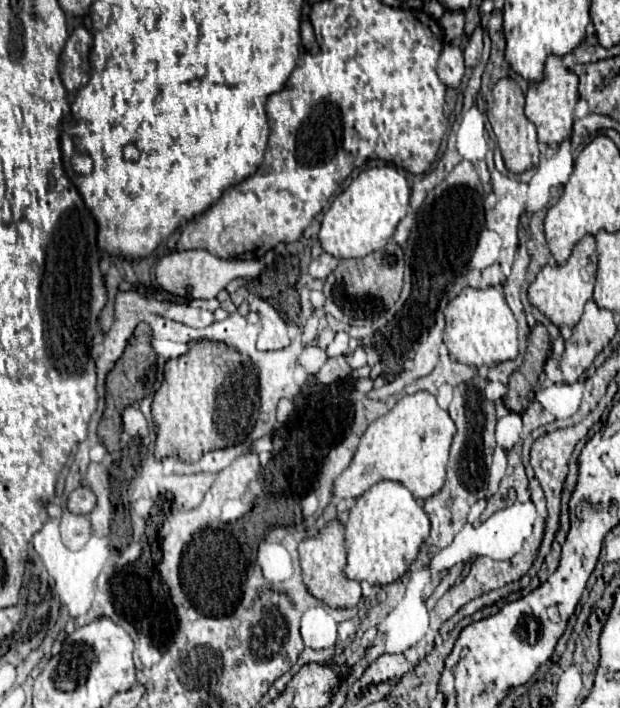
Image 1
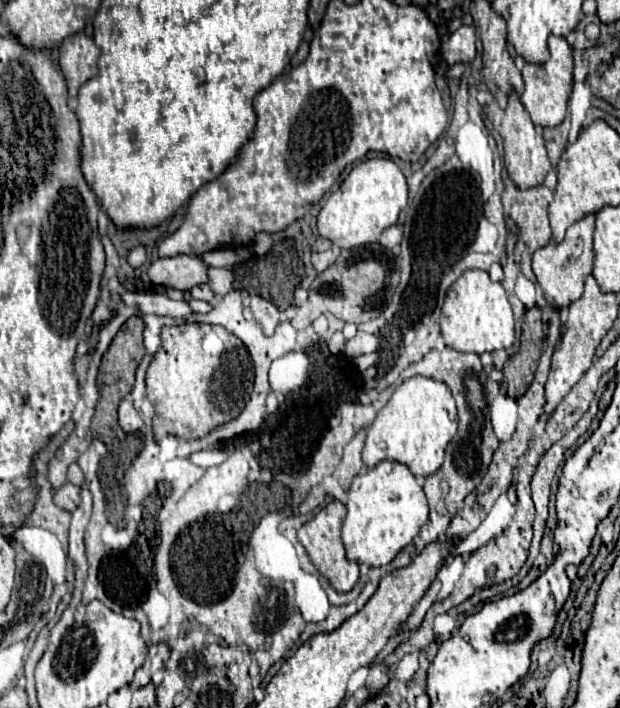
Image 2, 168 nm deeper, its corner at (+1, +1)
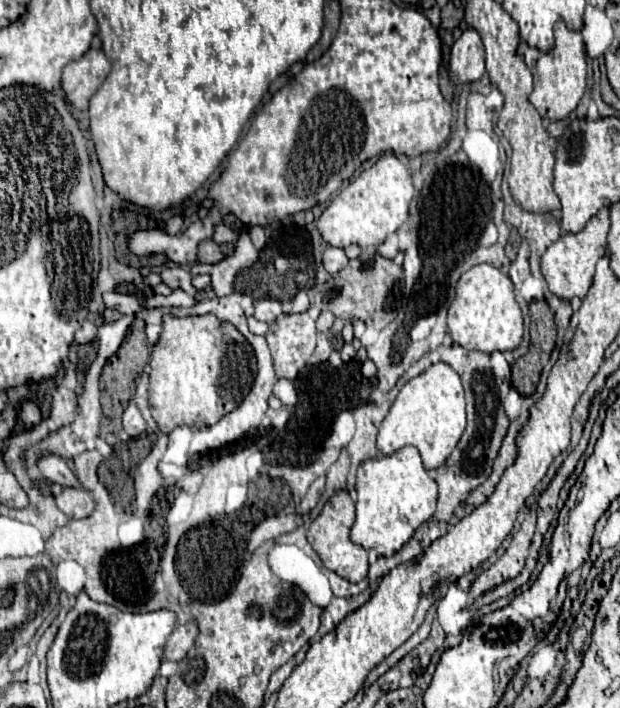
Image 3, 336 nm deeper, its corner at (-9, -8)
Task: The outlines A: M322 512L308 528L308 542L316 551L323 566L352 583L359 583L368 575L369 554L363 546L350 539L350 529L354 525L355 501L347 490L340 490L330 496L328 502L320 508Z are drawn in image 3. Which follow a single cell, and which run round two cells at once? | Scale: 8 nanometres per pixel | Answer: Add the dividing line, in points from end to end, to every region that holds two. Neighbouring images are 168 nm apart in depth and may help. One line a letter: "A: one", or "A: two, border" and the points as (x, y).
A: one

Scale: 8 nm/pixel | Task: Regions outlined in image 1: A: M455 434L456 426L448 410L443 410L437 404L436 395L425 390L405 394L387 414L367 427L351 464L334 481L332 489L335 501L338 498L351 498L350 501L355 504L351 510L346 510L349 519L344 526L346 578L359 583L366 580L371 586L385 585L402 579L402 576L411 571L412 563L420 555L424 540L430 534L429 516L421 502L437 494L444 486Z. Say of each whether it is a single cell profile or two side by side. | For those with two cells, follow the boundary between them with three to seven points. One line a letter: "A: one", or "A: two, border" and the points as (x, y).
A: two, border (352, 500), (373, 483), (381, 479), (393, 479), (402, 483), (420, 502)

